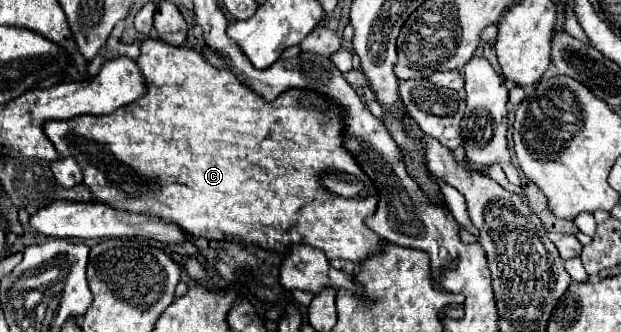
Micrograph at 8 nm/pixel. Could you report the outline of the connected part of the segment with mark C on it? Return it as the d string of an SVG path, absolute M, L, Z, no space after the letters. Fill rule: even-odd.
M160 39L140 41L140 55L136 57L136 65L138 65L138 69L144 77L144 83L146 83L146 95L144 97L132 101L128 107L116 109L110 115L78 115L78 117L66 119L66 121L46 121L44 123L46 137L52 141L52 145L56 147L56 151L60 155L74 155L74 159L82 167L84 185L88 185L90 193L100 203L108 203L110 207L116 207L122 211L126 209L132 213L144 211L148 215L160 215L162 219L178 223L188 235L194 235L194 237L206 237L206 239L220 239L220 237L222 239L236 239L238 237L244 243L254 243L254 245L258 245L262 249L270 249L270 251L284 251L292 243L308 243L308 245L324 251L324 255L328 259L350 259L354 263L380 251L382 239L376 237L374 231L370 231L364 225L364 219L370 217L372 211L376 209L376 189L372 187L372 181L364 175L364 171L360 171L360 167L356 165L352 155L348 155L348 151L344 151L340 147L344 123L342 123L342 115L340 115L338 107L332 105L330 99L324 99L322 95L316 95L312 91L290 89L274 101L264 101L250 87L242 85L230 71L216 69L216 67L208 65L196 49L172 47ZM326 173L340 173L344 177L342 181L348 181L350 185L354 183L354 187L360 187L360 195L344 197L344 195L334 193L332 189L328 189L324 185Z

